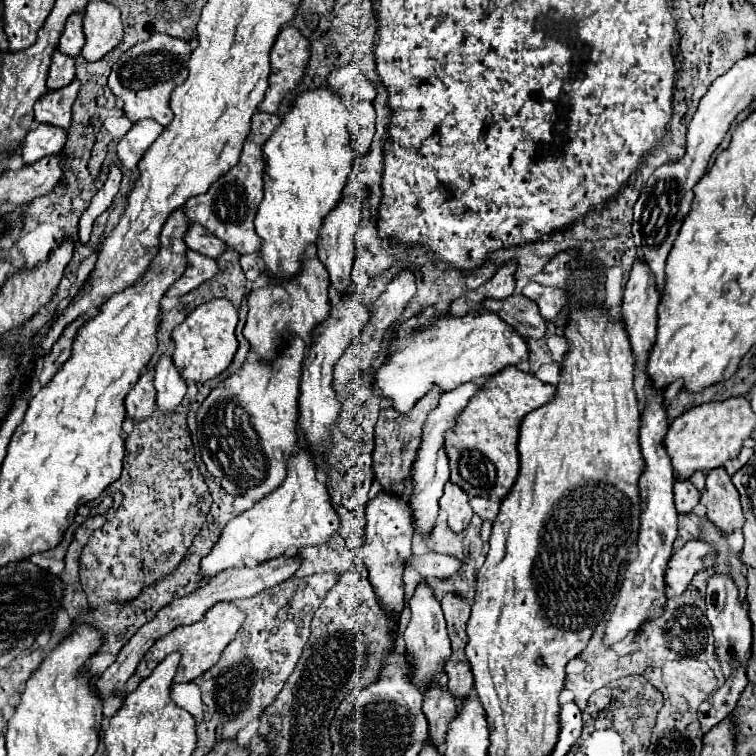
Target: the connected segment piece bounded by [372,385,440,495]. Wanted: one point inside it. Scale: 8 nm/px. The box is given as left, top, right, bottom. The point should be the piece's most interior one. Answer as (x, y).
(397, 435)

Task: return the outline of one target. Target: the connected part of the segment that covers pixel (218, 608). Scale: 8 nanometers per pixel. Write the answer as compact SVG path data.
M220 601L216 603L214 607L208 609L208 613L198 621L198 623L192 623L192 625L180 625L178 629L174 629L172 633L168 633L166 637L160 637L152 649L144 655L142 663L138 665L138 675L140 677L148 677L152 673L152 669L164 661L166 655L174 653L174 651L180 651L182 653L182 661L180 661L180 667L178 667L178 673L176 673L176 683L180 681L192 681L196 679L198 675L202 675L204 671L208 671L214 663L218 663L218 659L222 657L222 651L226 649L226 645L230 641L234 641L236 633L240 631L242 623L246 619L246 613L236 607L232 601Z

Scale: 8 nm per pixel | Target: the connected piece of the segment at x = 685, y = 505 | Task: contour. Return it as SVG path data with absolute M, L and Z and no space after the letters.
M676 479L674 481L674 501L676 501L676 511L678 513L688 513L698 505L700 493L698 489L690 483L690 479Z

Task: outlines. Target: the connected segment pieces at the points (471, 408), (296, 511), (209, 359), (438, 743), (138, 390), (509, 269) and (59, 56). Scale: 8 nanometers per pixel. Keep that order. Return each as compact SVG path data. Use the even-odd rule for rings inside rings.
M506 367L506 369L502 369L500 373L492 375L492 377L486 381L486 389L482 389L482 393L478 393L478 397L472 397L472 399L470 399L470 405L462 411L462 417L458 417L458 427L456 427L456 429L450 429L450 433L446 433L446 453L448 453L448 457L450 457L450 471L452 471L450 481L456 483L456 485L460 485L470 497L504 499L504 497L510 493L510 489L512 489L512 485L514 485L514 481L516 481L516 477L518 477L518 469L520 469L520 459L518 459L518 435L520 435L520 423L522 423L522 419L524 419L530 411L534 411L534 409L538 409L538 407L550 403L550 401L554 399L554 395L556 395L556 387L552 387L552 385L548 385L548 383L542 383L540 379L532 377L530 373L520 371L520 369L516 369L516 367Z
M302 449L298 455L290 457L288 477L284 483L274 493L270 493L270 497L264 497L252 509L240 513L222 529L218 543L200 561L202 579L210 579L226 569L244 567L246 559L264 563L282 557L286 551L292 553L308 545L324 545L338 533L338 529L340 517L332 507L326 483L318 475L310 453Z
M212 299L208 303L198 305L184 319L184 323L180 323L172 331L172 341L174 341L172 361L178 367L180 377L184 381L206 383L224 373L234 361L234 355L238 351L238 341L234 335L236 325L238 325L238 311L228 299Z
M428 687L424 691L424 703L422 703L424 715L428 719L430 727L430 743L438 749L444 747L448 725L454 719L456 713L456 701L450 697L450 693L442 687Z
M146 369L138 383L130 389L126 397L126 411L132 421L144 421L154 413L156 407L156 389L154 389L154 371Z
M514 261L506 263L504 267L500 267L498 273L482 287L482 293L484 295L492 293L488 297L500 299L500 301L506 299L506 297L510 297L512 291L514 291Z
M54 49L52 53L52 65L50 65L50 73L48 73L48 89L60 89L66 87L66 83L70 83L76 75L76 65L74 65L74 57L60 53L58 49Z

